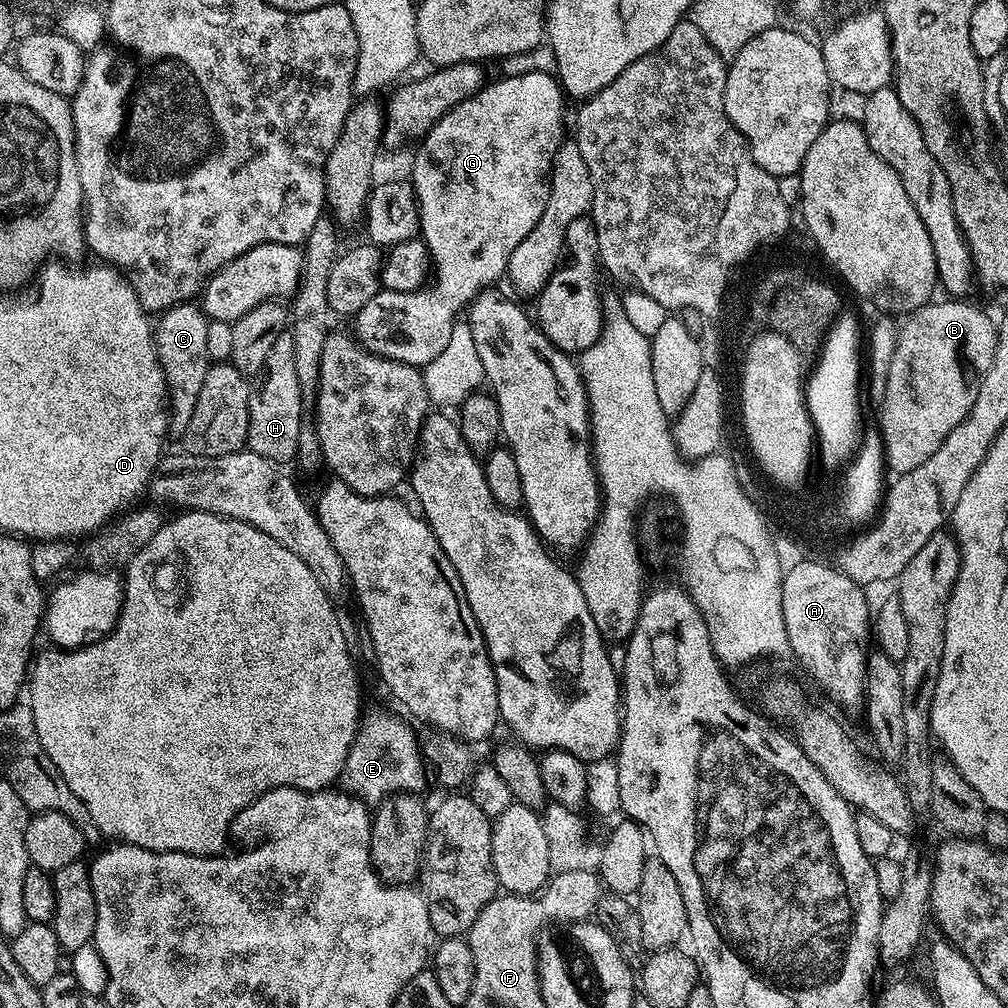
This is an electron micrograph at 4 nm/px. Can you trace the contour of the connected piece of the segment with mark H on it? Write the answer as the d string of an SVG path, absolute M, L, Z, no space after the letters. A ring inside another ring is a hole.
M286 330L277 338L274 346L270 346L270 354L266 354L264 370L258 383L260 385L251 389L248 398L250 422L246 448L249 452L262 454L262 458L284 466L287 460L292 462L297 459L300 428L306 413L294 366L294 338L291 331Z

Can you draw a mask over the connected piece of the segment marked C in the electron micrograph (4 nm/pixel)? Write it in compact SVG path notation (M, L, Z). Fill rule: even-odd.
M185 302L165 308L154 324L156 354L168 381L170 432L173 437L176 435L176 438L183 437L190 422L190 414L194 414L194 406L198 406L198 394L202 394L202 382L210 367L206 350L209 319L197 305L196 308L194 305L195 303Z

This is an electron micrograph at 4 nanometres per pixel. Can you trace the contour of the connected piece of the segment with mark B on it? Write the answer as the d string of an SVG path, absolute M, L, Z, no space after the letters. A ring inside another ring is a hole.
M939 298L933 299L931 302L927 304L923 304L922 307L915 309L911 313L912 316L909 318L908 321L905 322L904 328L903 324L902 327L899 329L898 335L896 337L896 349L894 350L894 358L890 358L890 370L888 371L887 376L883 377L882 384L884 384L884 397L880 400L880 422L878 421L878 429L880 432L880 436L884 443L884 458L889 469L893 468L893 473L899 474L902 472L909 472L910 470L914 470L914 466L922 466L922 462L926 462L926 458L930 458L930 454L934 454L934 450L938 450L938 446L942 446L942 442L946 438L946 434L950 434L950 430L954 430L954 426L958 426L958 422L962 422L968 417L968 411L970 410L970 406L972 405L972 397L973 393L970 391L970 384L968 388L968 375L971 372L976 372L975 374L983 374L989 366L992 364L992 355L994 354L994 350L996 349L996 334L998 331L997 325L994 323L994 320L991 320L990 317L987 316L986 313L983 312L980 308L975 308L972 304L967 304L969 301L964 298L944 298L948 300L939 300Z

